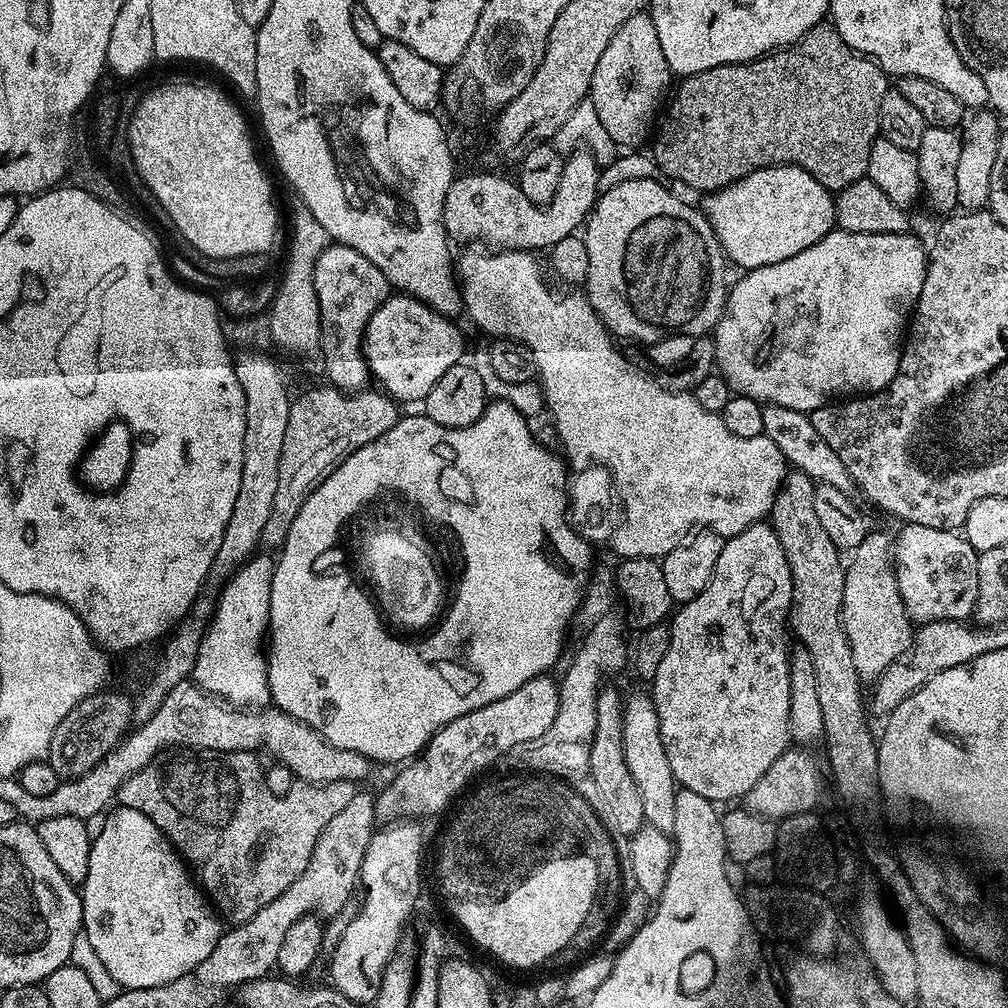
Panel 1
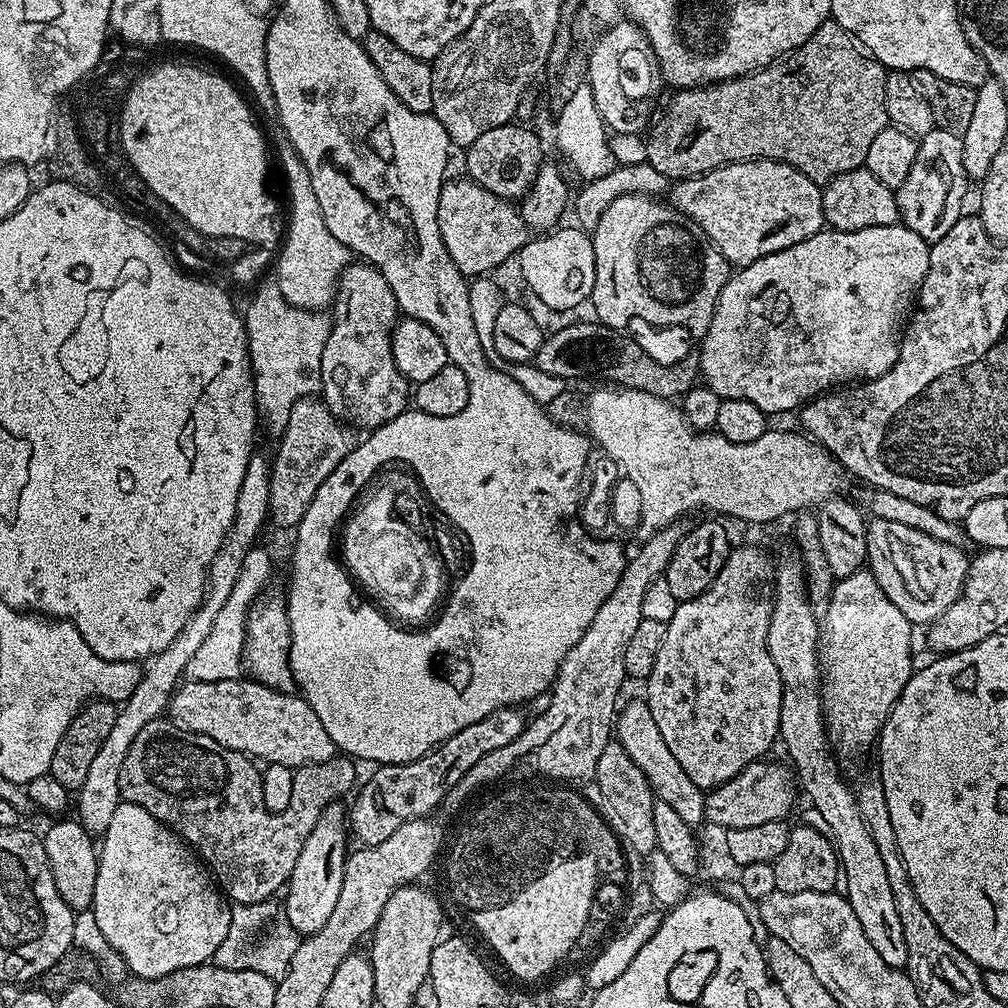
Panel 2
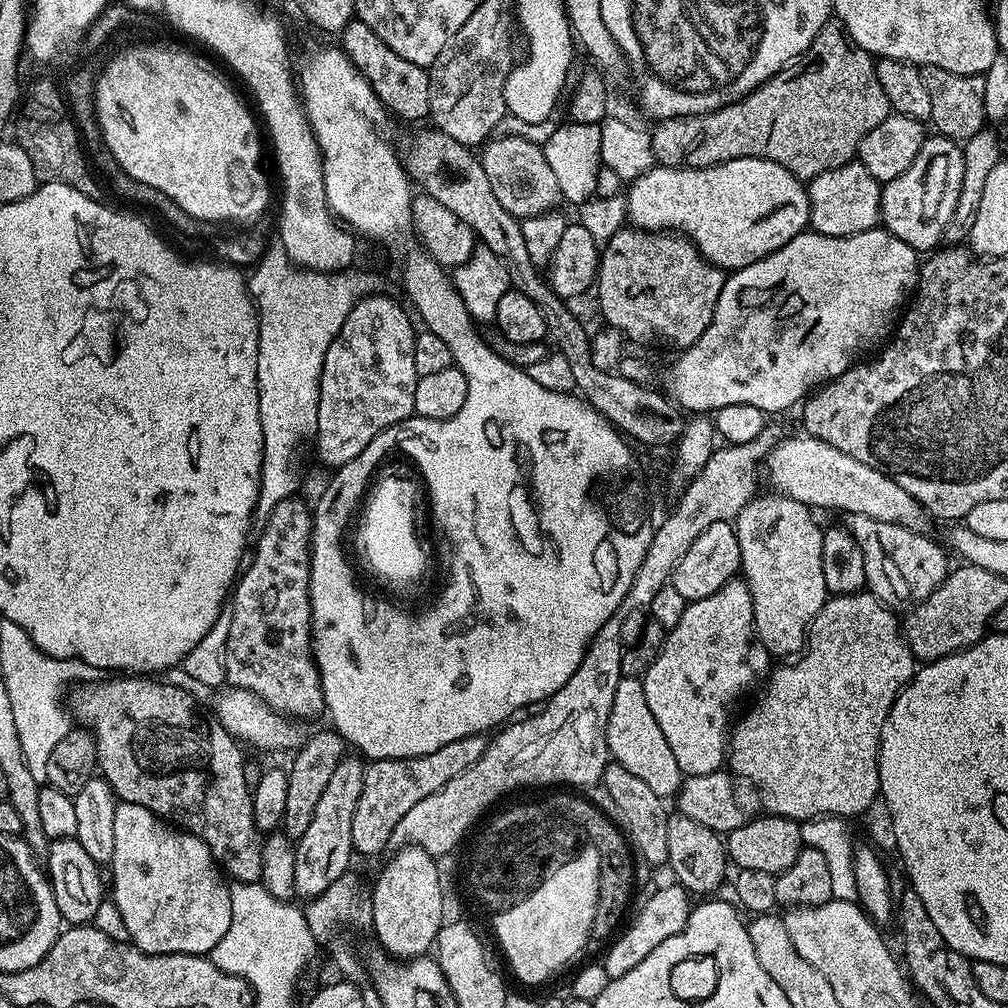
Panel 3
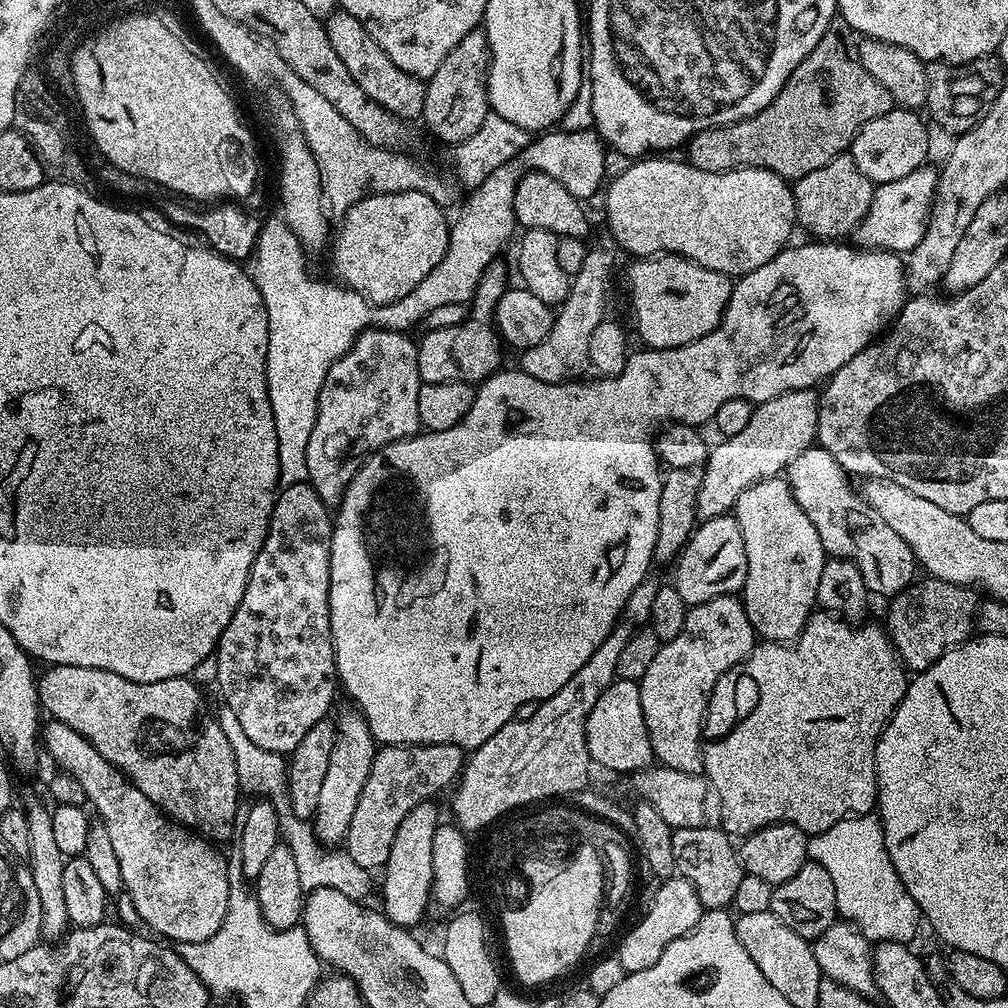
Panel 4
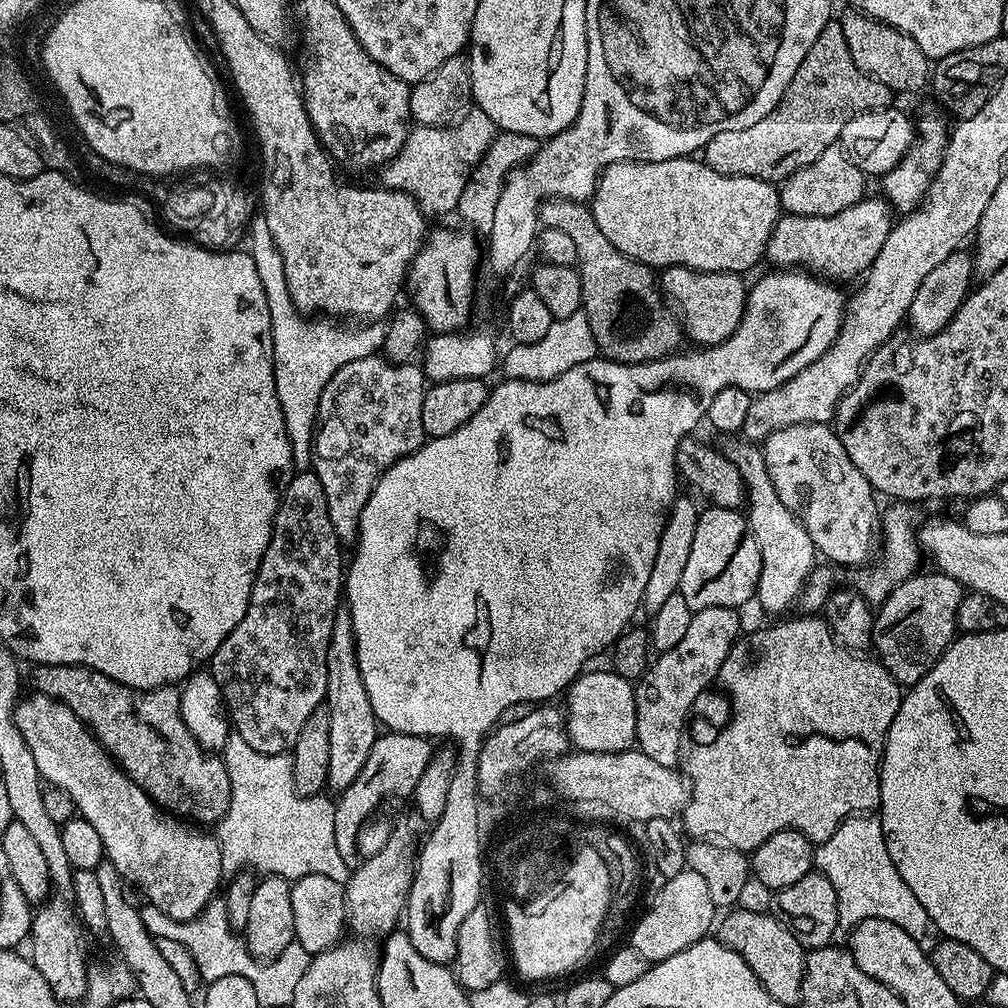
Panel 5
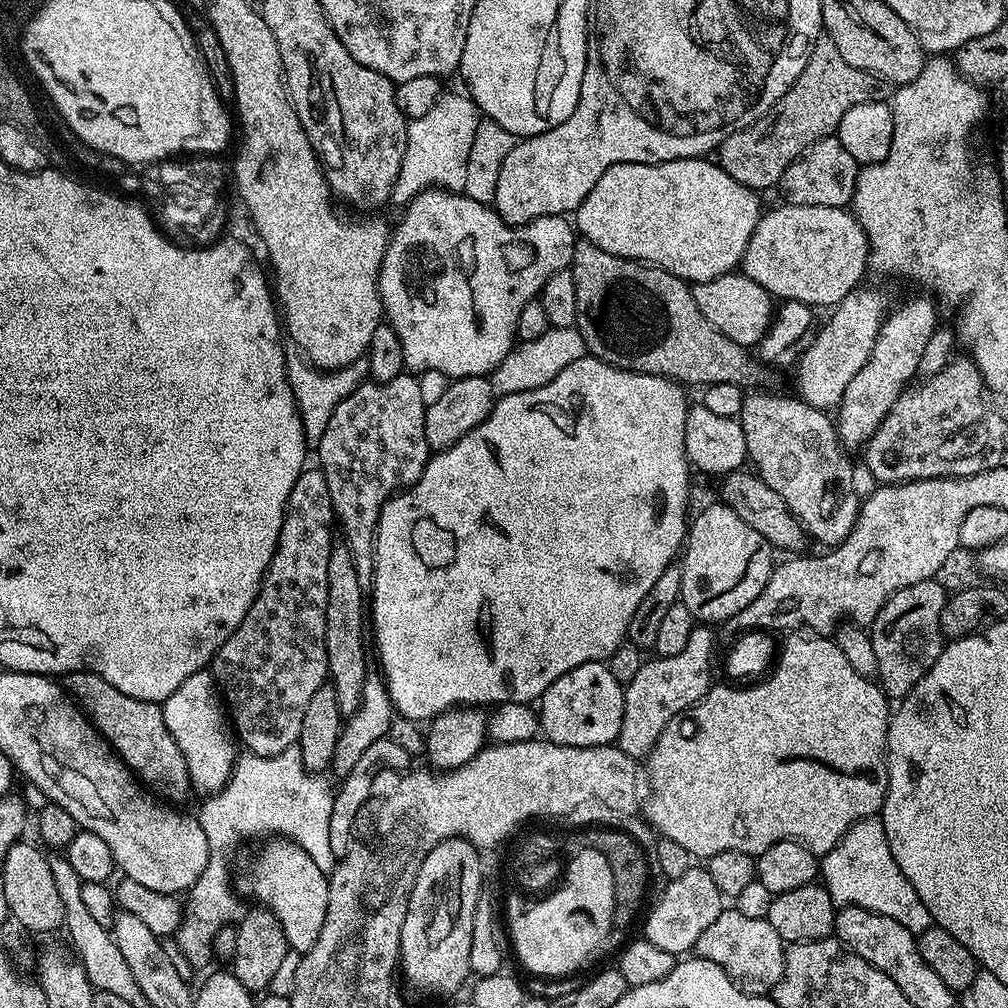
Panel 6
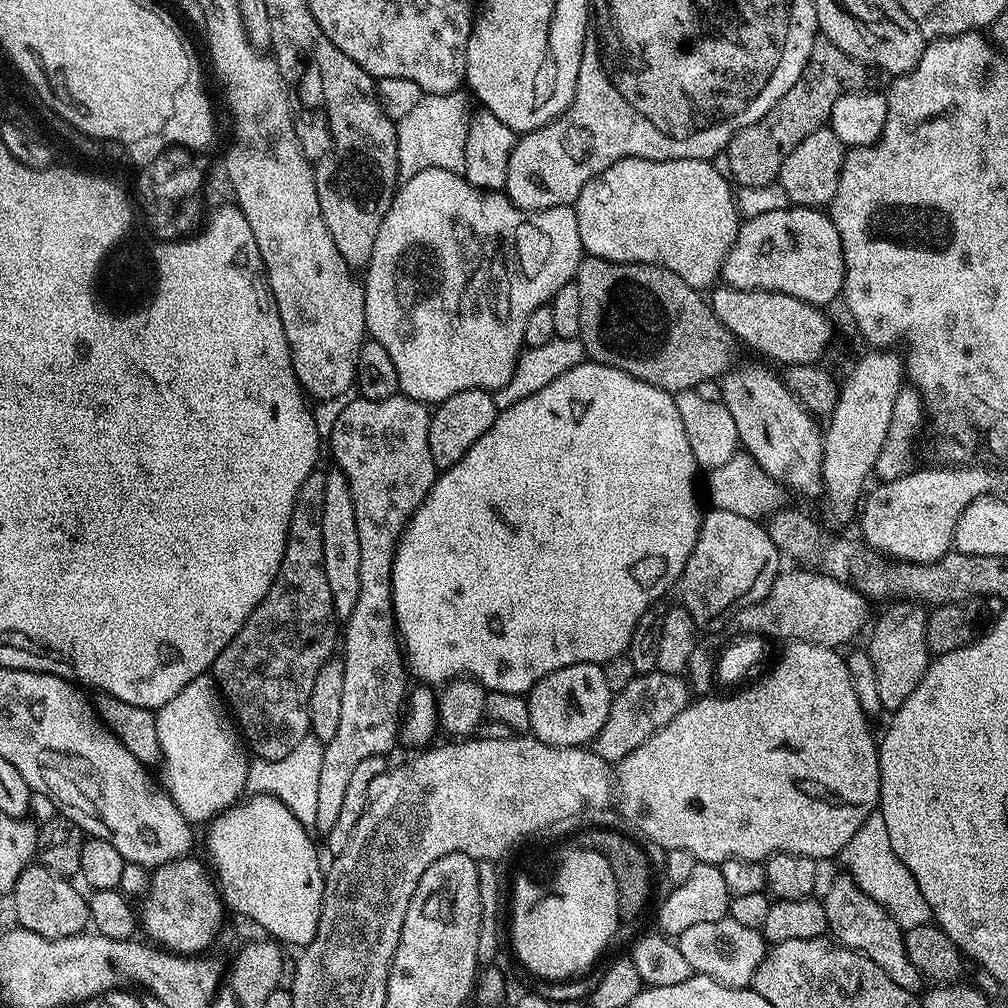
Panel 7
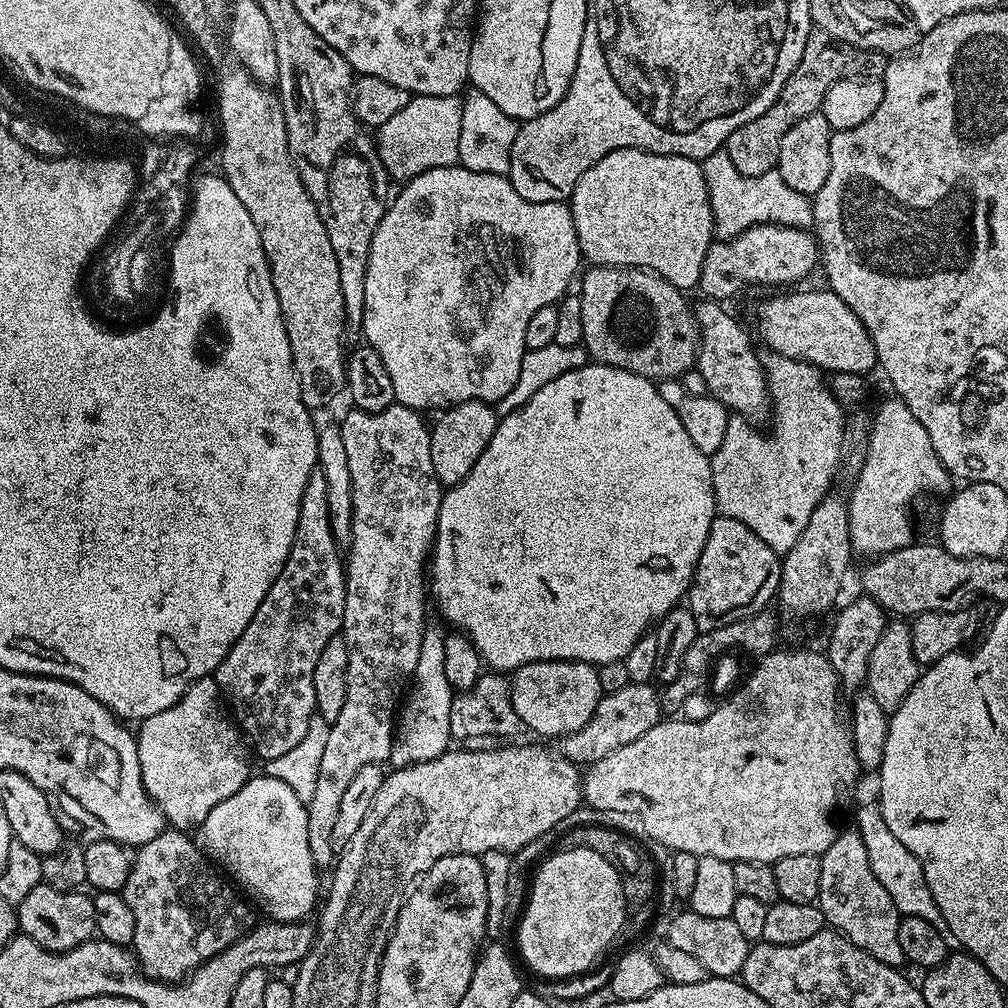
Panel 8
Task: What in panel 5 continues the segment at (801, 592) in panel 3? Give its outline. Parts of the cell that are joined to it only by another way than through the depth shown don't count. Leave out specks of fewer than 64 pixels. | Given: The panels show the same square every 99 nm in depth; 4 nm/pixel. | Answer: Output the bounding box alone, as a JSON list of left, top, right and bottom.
[726,443,818,612]

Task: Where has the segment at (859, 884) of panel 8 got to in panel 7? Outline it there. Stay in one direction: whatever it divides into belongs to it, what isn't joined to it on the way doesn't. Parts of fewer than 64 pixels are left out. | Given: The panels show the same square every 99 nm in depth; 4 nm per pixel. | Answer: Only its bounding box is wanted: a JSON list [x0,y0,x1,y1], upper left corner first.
[822,874,922,993]

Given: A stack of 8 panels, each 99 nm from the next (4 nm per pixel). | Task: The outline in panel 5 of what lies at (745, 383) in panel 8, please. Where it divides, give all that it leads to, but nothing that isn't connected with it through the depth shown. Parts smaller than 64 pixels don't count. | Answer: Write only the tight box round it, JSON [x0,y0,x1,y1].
[762,424,878,565]

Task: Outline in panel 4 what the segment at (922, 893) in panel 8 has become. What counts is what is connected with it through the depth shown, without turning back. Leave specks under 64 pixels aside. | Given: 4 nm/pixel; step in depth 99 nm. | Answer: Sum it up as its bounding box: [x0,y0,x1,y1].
[808,814,922,945]

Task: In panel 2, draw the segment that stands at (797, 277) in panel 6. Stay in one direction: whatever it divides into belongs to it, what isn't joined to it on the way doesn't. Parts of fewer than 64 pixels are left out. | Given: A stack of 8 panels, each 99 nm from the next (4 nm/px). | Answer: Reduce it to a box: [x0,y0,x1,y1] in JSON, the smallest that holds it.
[895,128,970,242]

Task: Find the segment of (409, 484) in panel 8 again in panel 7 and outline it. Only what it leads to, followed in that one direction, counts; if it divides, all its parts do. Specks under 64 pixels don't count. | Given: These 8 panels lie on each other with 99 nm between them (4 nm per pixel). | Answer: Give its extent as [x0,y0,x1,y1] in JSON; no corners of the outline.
[315,394,438,834]

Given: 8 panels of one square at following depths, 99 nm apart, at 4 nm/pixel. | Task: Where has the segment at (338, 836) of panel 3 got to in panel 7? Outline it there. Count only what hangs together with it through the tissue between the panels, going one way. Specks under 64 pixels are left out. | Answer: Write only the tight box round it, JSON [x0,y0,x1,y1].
[322,469,362,620]

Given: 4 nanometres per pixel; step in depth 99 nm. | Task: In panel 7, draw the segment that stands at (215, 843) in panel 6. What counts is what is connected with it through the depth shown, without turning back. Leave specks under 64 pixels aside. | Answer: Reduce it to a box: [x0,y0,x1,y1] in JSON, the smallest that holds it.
[246,734,324,827]

